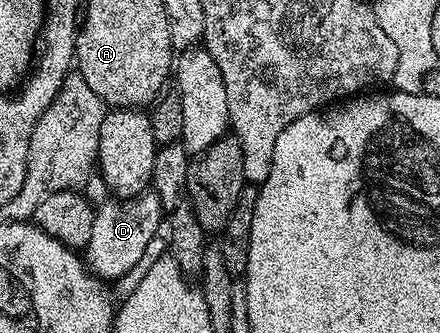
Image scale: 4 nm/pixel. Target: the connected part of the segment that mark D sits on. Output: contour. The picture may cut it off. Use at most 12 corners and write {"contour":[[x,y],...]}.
{"contour":[[154,191],[96,209],[82,256],[113,283],[152,245],[166,210]]}

